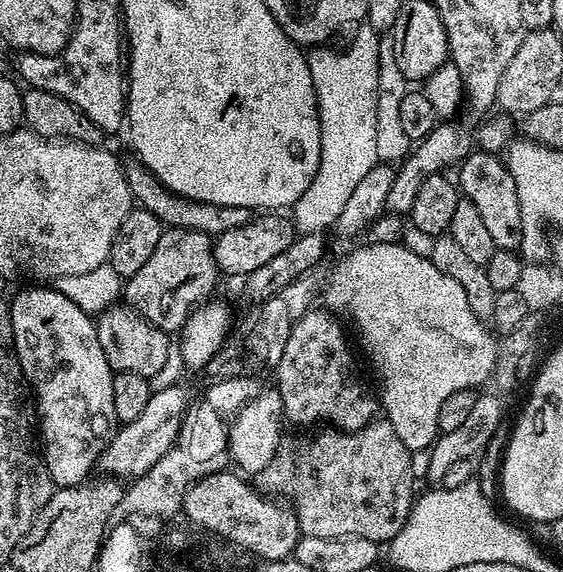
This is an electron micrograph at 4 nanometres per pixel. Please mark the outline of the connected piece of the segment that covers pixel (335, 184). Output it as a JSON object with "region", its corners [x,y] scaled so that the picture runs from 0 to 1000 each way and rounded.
{"region":[[[643,42],[634,47],[629,68],[616,77],[615,87],[584,87],[574,77],[552,86],[547,94],[547,119],[554,126],[554,147],[565,177],[565,208],[568,210],[568,287],[554,322],[540,329],[533,350],[519,362],[519,386],[529,409],[568,409],[593,395],[618,343],[632,330],[632,322],[647,315],[657,295],[675,281],[668,262],[668,182],[670,133],[675,112],[675,84],[671,82],[673,54]]]}

